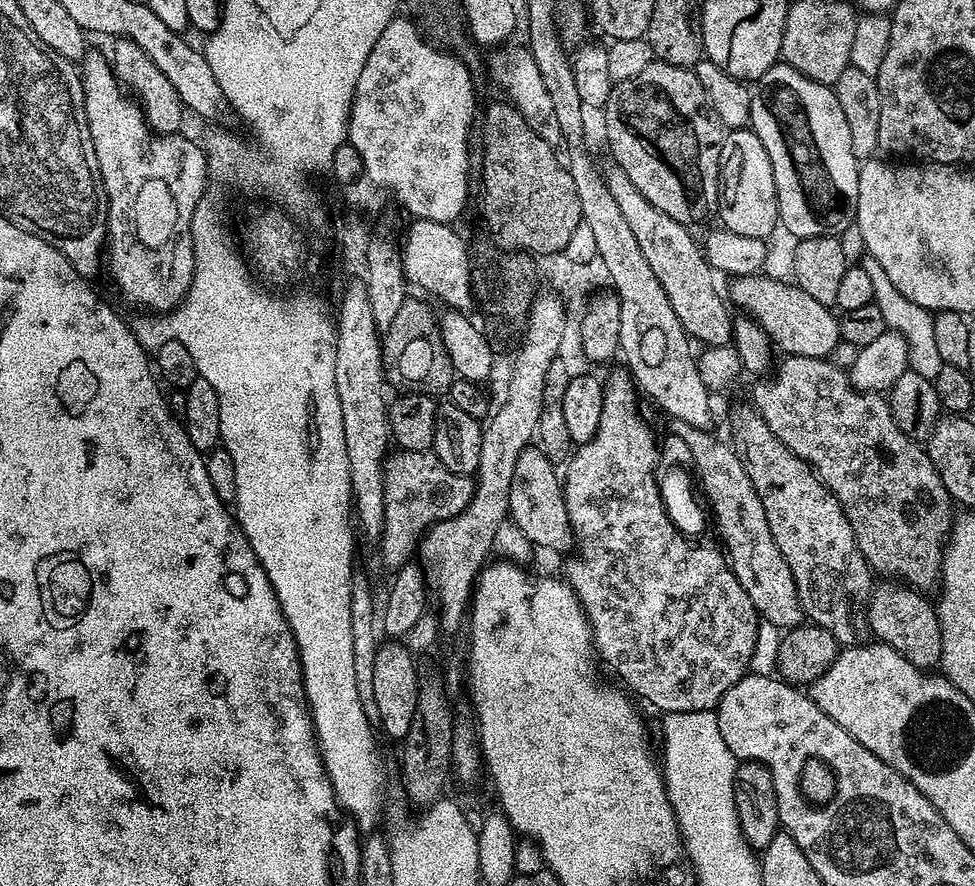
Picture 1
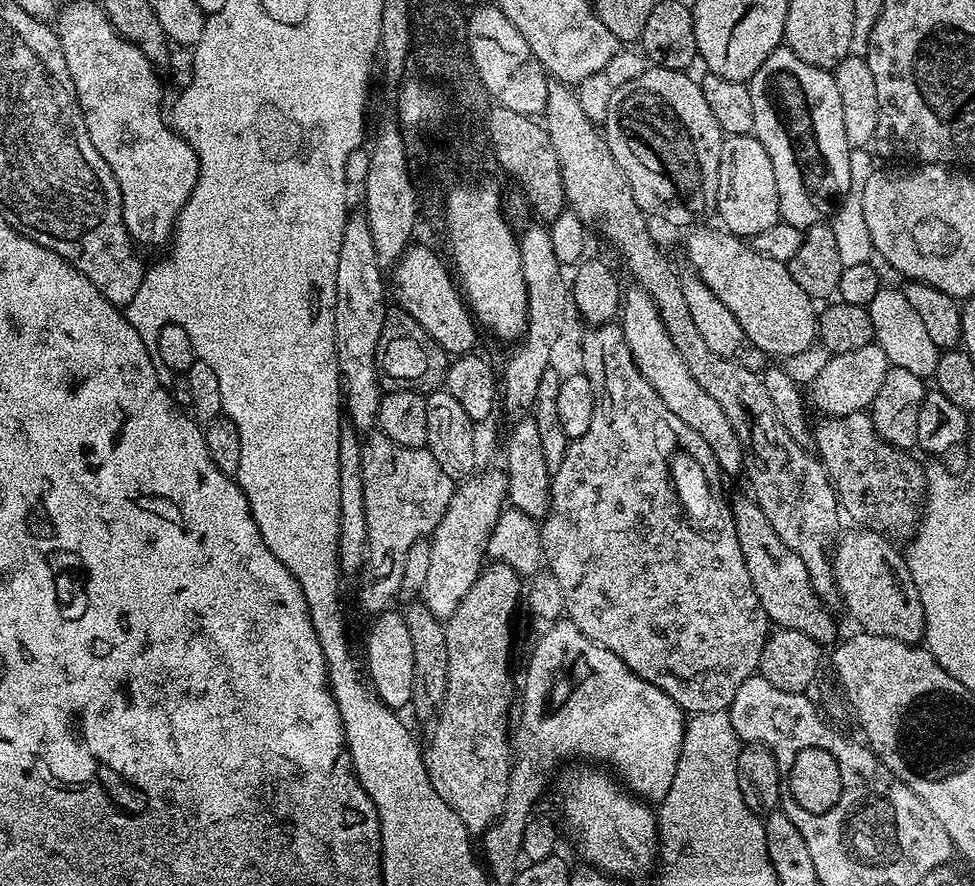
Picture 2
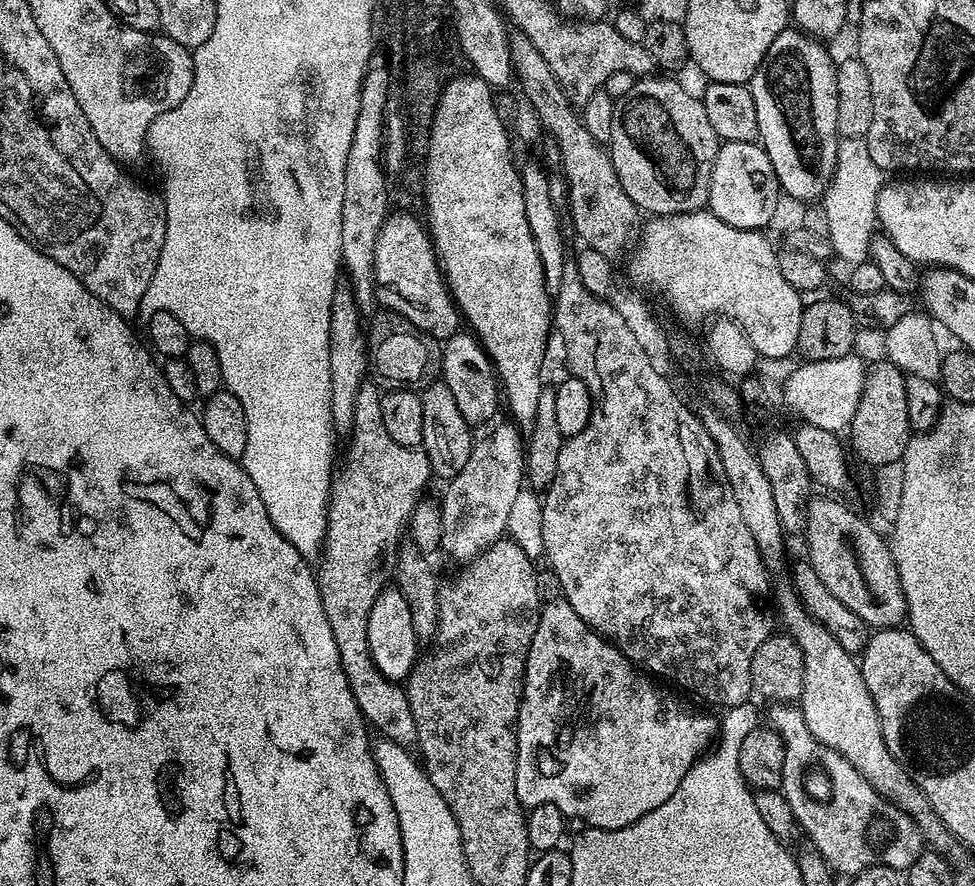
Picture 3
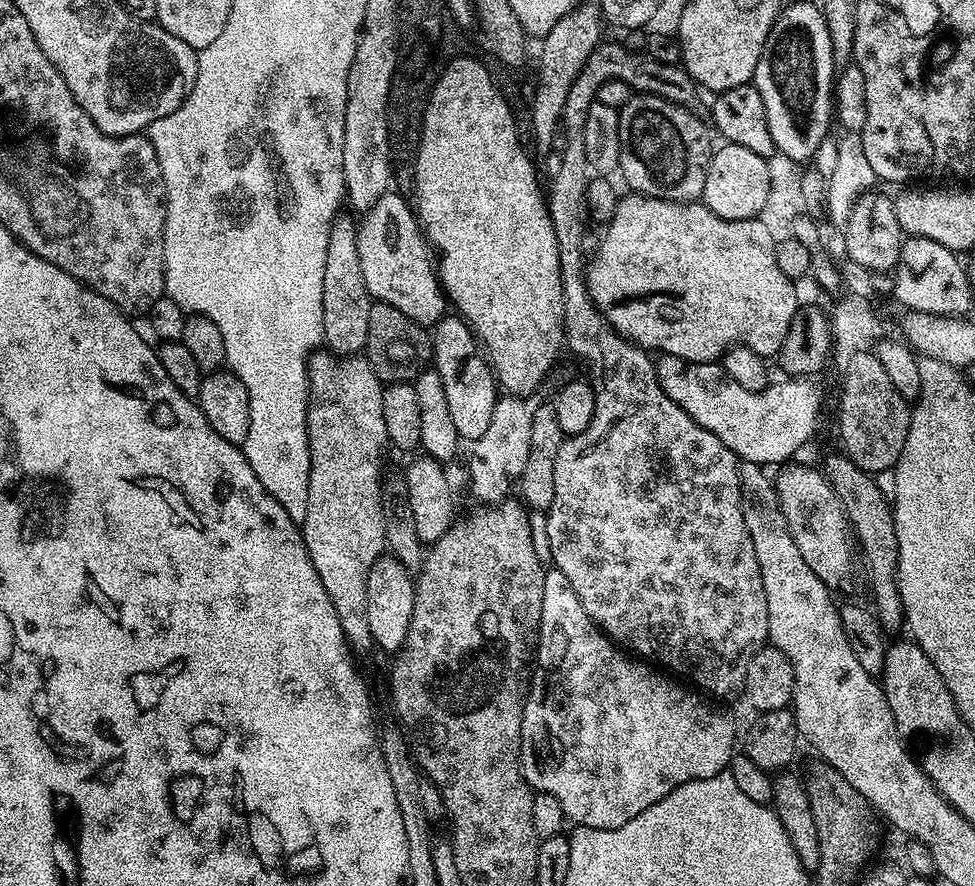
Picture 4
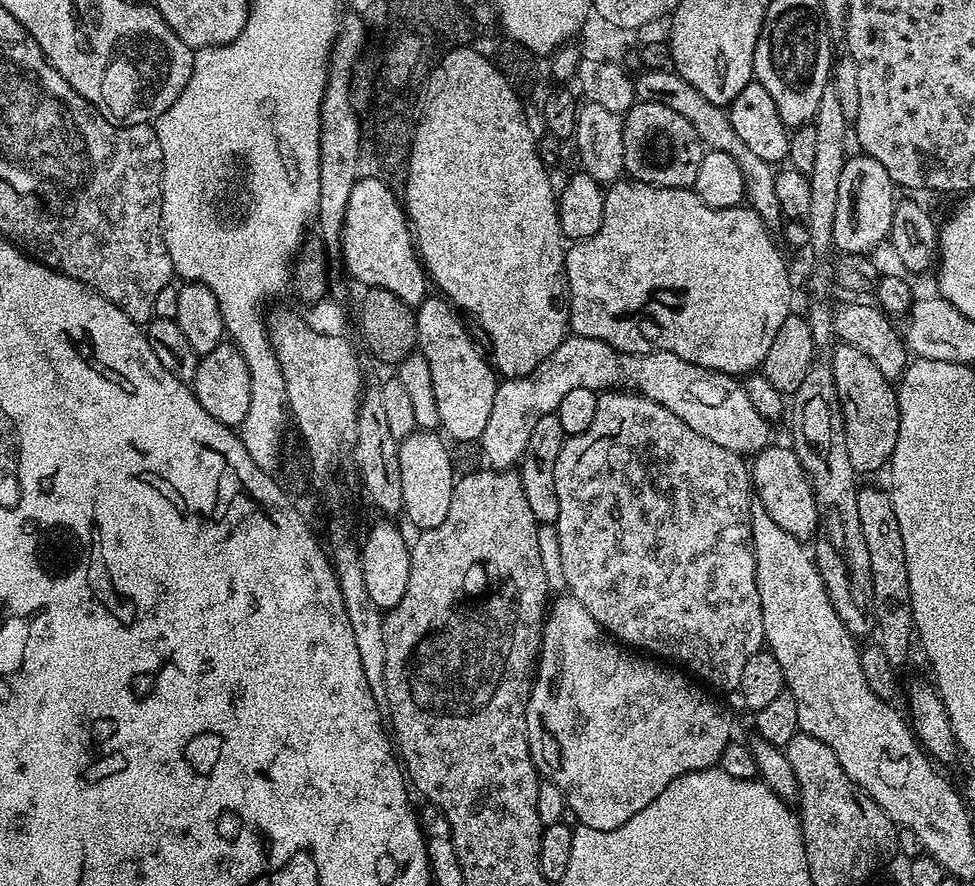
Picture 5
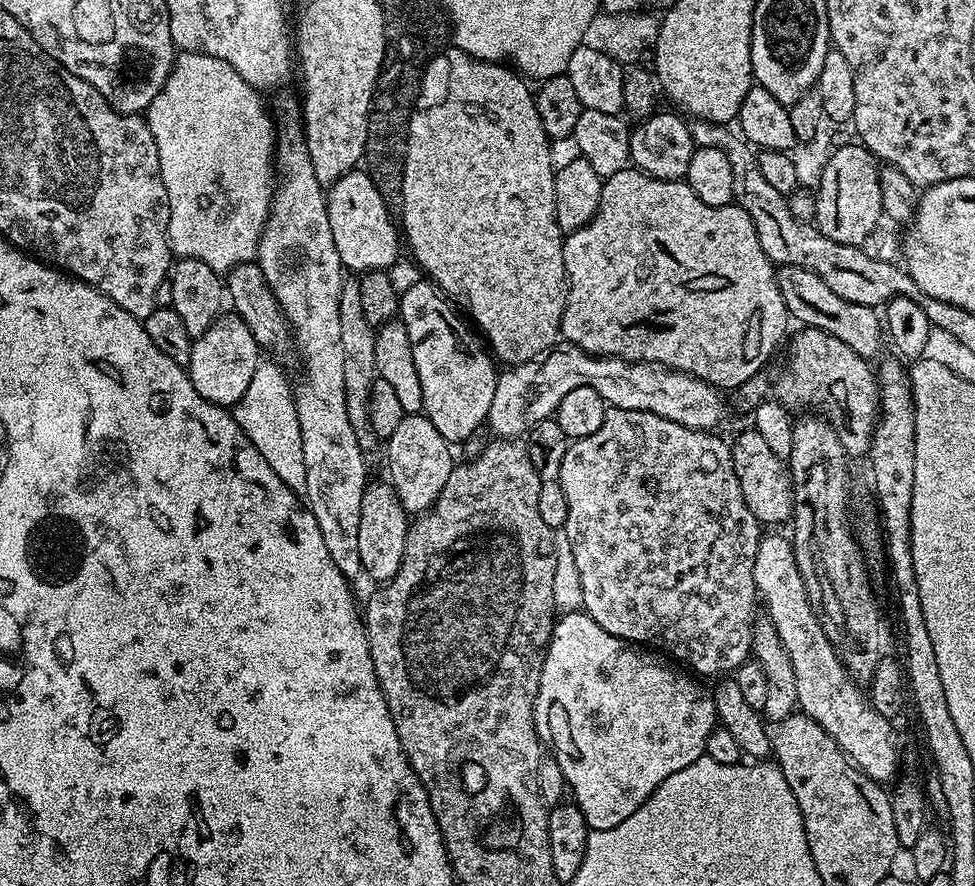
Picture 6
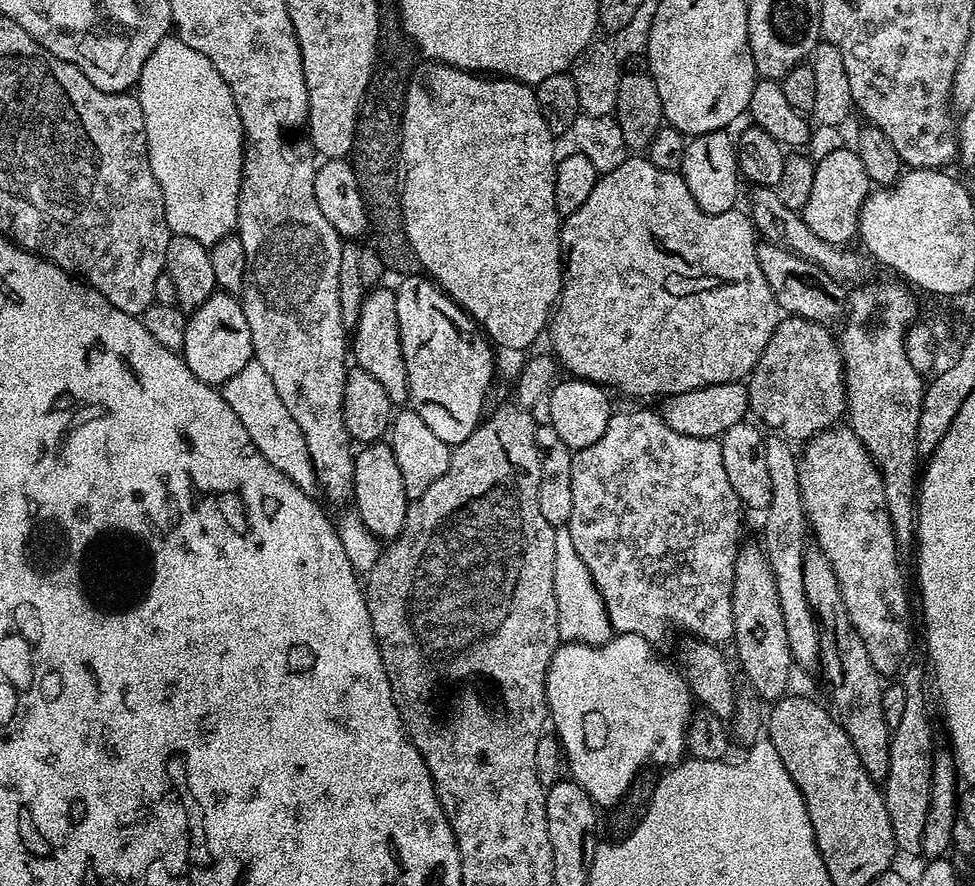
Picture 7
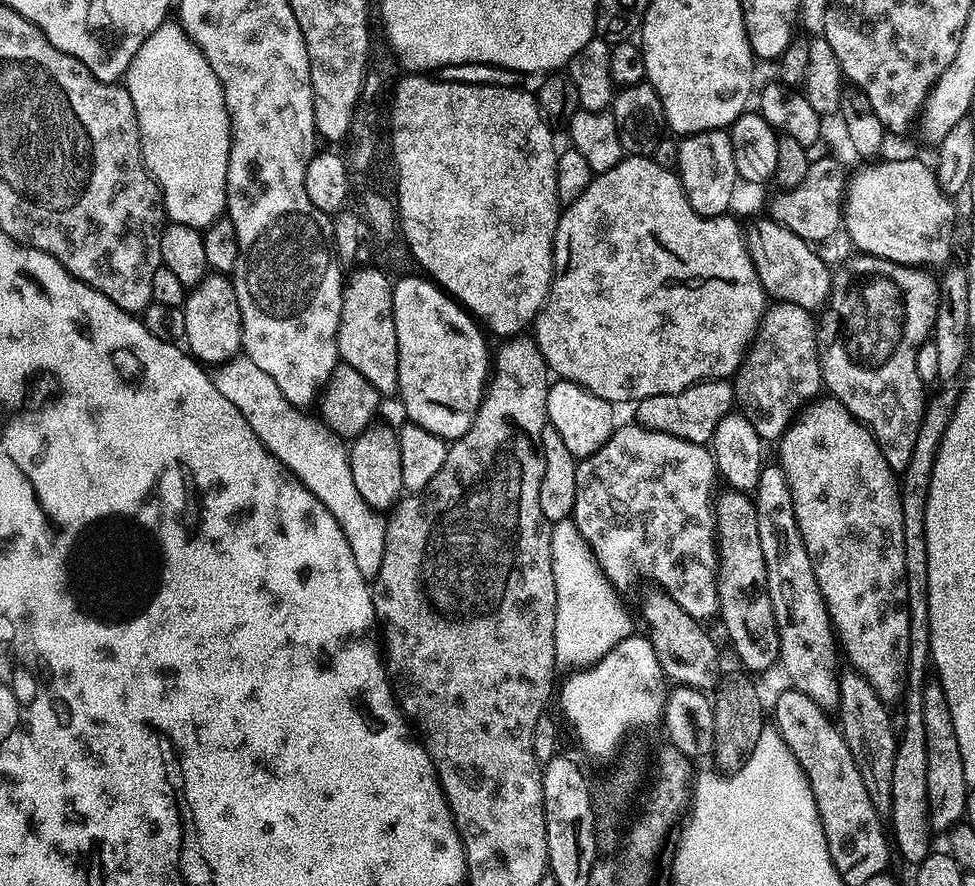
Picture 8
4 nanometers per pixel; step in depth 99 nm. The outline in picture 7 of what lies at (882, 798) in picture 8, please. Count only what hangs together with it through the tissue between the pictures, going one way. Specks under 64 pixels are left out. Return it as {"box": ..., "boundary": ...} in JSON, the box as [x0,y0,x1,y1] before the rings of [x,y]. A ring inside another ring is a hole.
{"box":[802,547,892,782],"boundary":[[[805,547],[802,576],[806,586],[806,598],[816,615],[816,623],[820,625],[820,664],[824,668],[829,686],[832,687],[831,707],[834,715],[846,730],[866,774],[870,774],[872,780],[882,782],[890,770],[892,741],[886,718],[882,718],[885,681],[880,672],[874,670],[874,662],[870,662],[870,654],[866,654],[866,642],[862,642],[858,630],[850,622],[850,614],[846,610],[846,602],[842,602],[842,590],[838,586],[834,566],[830,566],[830,558],[826,558],[820,548]]]}

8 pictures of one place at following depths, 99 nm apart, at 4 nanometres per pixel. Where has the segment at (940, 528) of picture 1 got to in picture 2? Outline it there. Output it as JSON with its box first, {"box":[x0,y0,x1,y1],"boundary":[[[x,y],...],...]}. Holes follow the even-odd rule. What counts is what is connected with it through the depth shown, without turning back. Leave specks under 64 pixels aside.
{"box":[814,411,926,534],"boundary":[[[867,411],[830,416],[814,428],[814,452],[828,471],[845,517],[881,534],[911,533],[926,499],[926,468],[903,448],[888,444],[876,432]]]}

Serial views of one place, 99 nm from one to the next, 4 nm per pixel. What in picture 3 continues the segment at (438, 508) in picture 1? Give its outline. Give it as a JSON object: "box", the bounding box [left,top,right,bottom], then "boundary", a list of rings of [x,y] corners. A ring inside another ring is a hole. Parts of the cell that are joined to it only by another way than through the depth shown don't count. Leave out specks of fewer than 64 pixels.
{"box":[315,386,434,750],"boundary":[[[371,386],[361,388],[356,399],[354,426],[347,441],[348,449],[344,452],[344,469],[341,472],[339,469],[332,478],[332,495],[328,497],[328,521],[322,545],[322,559],[319,561],[320,568],[318,564],[315,569],[316,585],[322,598],[322,610],[326,610],[326,622],[330,622],[330,630],[334,630],[338,658],[342,662],[346,682],[350,682],[354,702],[358,702],[358,710],[375,731],[376,728],[380,731],[379,735],[383,739],[398,742],[398,746],[412,750],[419,745],[420,739],[418,726],[414,726],[414,714],[410,710],[408,693],[397,681],[386,678],[382,670],[374,666],[374,658],[370,654],[368,623],[374,598],[378,598],[378,594],[382,594],[382,590],[393,583],[396,559],[400,553],[400,545],[405,539],[409,520],[415,508],[425,499],[424,491],[427,490],[428,483],[434,480],[434,473],[423,447],[398,446],[398,442],[390,438],[382,422],[380,405],[382,392],[379,387],[376,388]]]}

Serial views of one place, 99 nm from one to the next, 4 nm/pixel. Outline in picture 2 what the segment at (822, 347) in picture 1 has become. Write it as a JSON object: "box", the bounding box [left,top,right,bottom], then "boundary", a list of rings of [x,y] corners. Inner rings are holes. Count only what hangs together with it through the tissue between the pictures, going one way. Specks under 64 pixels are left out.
{"box":[688,230,818,358],"boundary":[[[727,230],[720,232],[696,232],[688,240],[688,260],[692,263],[691,271],[700,277],[700,280],[738,318],[744,331],[744,339],[749,345],[758,347],[769,357],[779,356],[785,358],[799,354],[802,350],[815,345],[818,340],[818,308],[811,296],[794,282],[787,264],[778,262],[774,258],[762,255],[752,249],[751,243],[745,242],[741,237],[732,235]]]}

